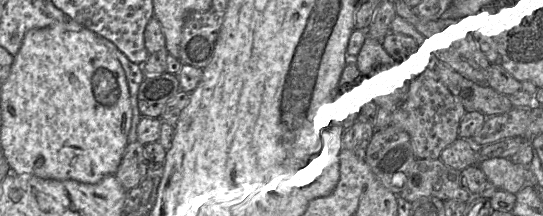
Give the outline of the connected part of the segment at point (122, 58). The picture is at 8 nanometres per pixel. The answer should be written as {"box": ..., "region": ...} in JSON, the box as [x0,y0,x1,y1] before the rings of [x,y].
{"box":[99,37,145,142],"region":[[[99,37],[99,40],[108,48],[111,54],[119,60],[124,69],[128,82],[130,104],[132,108],[132,124],[128,135],[128,142],[138,142],[137,128],[140,120],[142,119],[138,106],[138,91],[145,78],[143,67],[142,65],[132,63],[110,40],[104,37]]]}

